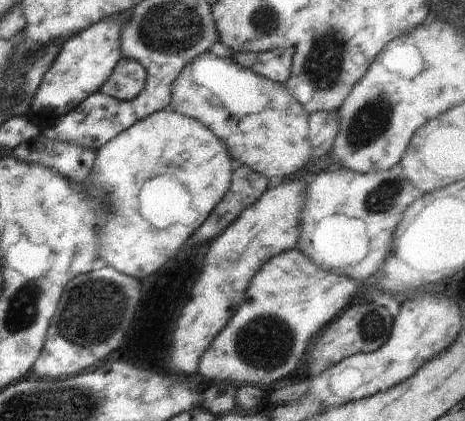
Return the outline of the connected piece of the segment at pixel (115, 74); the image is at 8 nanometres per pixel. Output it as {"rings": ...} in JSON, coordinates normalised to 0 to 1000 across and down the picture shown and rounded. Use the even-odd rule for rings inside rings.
{"rings":[[[265,135],[213,216],[260,242],[282,240],[308,216],[312,197],[312,164],[286,140]]]}

